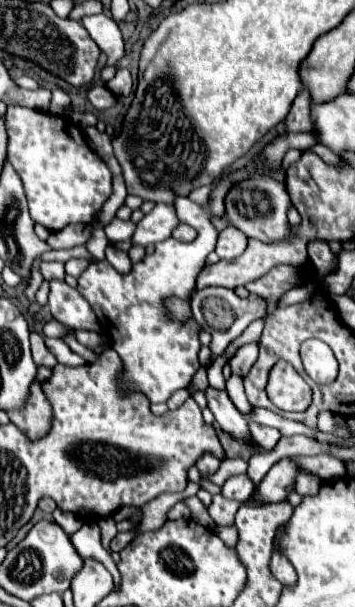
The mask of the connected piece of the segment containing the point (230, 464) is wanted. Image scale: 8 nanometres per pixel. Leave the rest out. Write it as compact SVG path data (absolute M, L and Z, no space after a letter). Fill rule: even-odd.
M225 459L223 465L213 475L203 475L201 479L203 481L209 481L209 483L215 483L215 485L223 485L225 479L229 479L231 475L243 473L243 471L247 471L247 461L241 461L241 459Z

